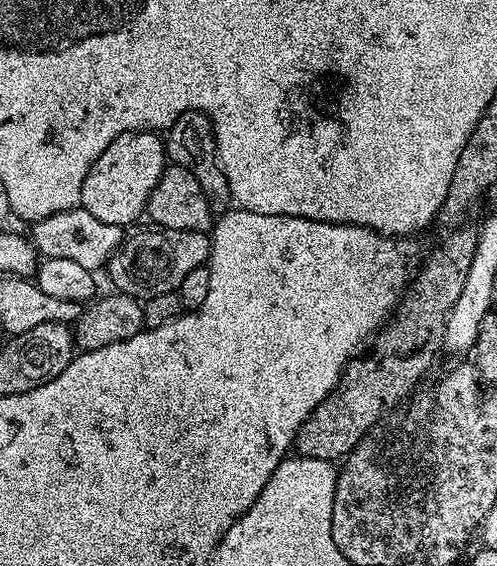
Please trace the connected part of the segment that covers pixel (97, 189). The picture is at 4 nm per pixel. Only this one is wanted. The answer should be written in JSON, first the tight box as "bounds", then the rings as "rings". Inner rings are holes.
{"bounds":[77,131,168,226],"rings":[[[158,131],[123,132],[113,138],[113,142],[109,142],[109,146],[105,146],[103,153],[91,163],[87,176],[77,188],[78,203],[89,210],[93,218],[101,218],[101,222],[120,226],[131,224],[138,216],[144,215],[149,194],[168,164],[165,140]]]}

